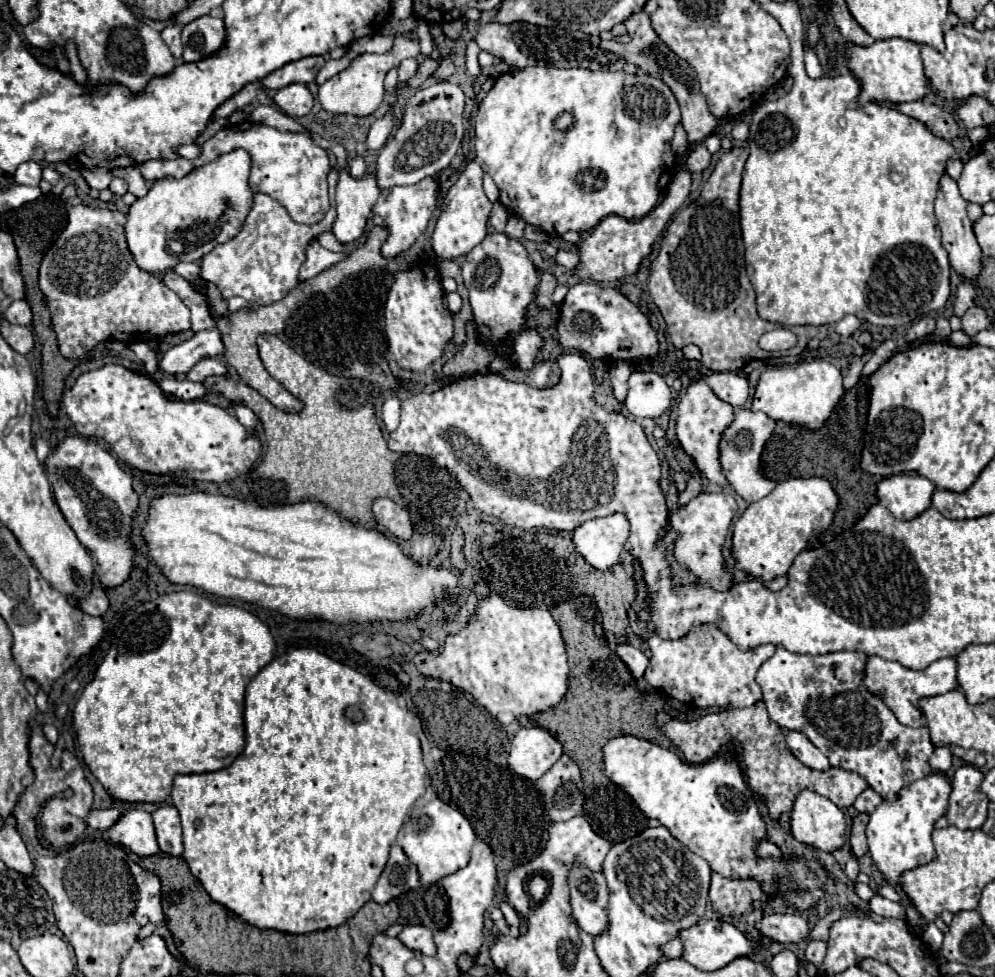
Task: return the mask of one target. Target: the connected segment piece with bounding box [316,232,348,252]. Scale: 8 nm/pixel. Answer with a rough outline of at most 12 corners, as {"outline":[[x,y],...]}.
{"outline":[[322,232],[316,240],[332,252],[348,250],[332,232]]}

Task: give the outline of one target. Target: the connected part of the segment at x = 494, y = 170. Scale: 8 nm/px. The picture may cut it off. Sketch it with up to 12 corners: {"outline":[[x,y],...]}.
{"outline":[[536,64],[474,120],[500,202],[562,236],[676,172],[656,76]]}

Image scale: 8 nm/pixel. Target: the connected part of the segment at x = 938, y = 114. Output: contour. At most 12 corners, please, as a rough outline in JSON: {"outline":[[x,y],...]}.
{"outline":[[926,100],[894,104],[906,116],[924,122],[936,136],[952,142],[956,118]]}

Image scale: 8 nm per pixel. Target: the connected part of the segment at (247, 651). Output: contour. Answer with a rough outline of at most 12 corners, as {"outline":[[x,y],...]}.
{"outline":[[140,604],[72,712],[124,802],[244,750],[254,614]]}

